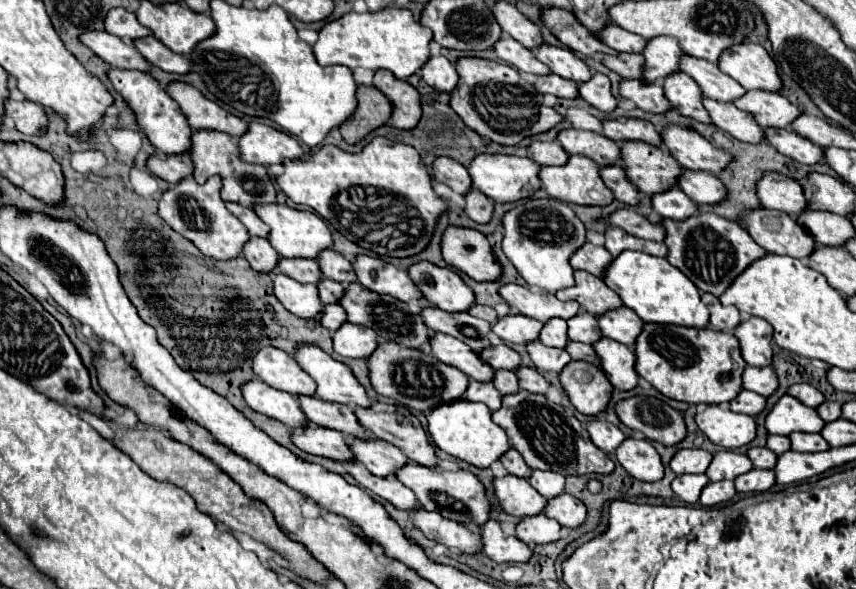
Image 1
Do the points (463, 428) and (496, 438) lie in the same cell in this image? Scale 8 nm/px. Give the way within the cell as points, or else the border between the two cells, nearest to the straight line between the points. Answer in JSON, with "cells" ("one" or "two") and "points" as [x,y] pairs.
{"cells":"one","points":[[478,438]]}

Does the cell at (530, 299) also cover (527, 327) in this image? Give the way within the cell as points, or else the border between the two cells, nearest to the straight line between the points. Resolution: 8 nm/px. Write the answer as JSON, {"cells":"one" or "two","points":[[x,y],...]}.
{"cells":"two","points":[[521,315],[528,316],[529,318],[534,318],[535,320],[542,322],[544,325]]}

